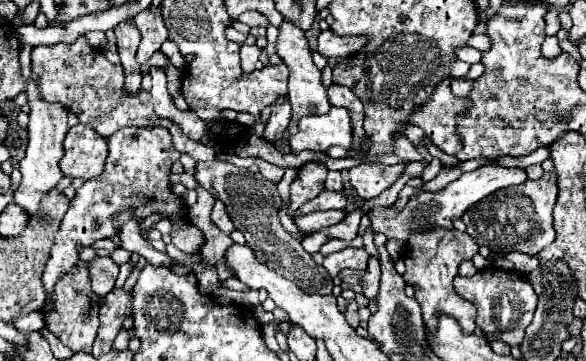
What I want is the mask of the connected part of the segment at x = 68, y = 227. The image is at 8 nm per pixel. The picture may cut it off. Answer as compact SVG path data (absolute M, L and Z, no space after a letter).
M124 127L118 129L112 137L108 137L108 159L104 173L88 179L78 191L76 197L70 203L68 213L62 219L62 225L56 233L54 247L50 249L50 259L46 263L42 283L44 291L50 297L54 291L54 285L58 279L62 279L76 263L78 263L78 253L84 247L90 247L94 241L112 237L118 233L118 229L112 225L112 215L132 207L136 211L138 219L144 219L152 213L162 213L174 219L174 229L172 229L172 243L186 253L198 251L202 243L202 233L194 225L186 225L186 205L182 203L180 197L172 193L172 187L168 183L170 177L170 167L174 161L180 159L180 153L174 149L172 135L166 127Z

